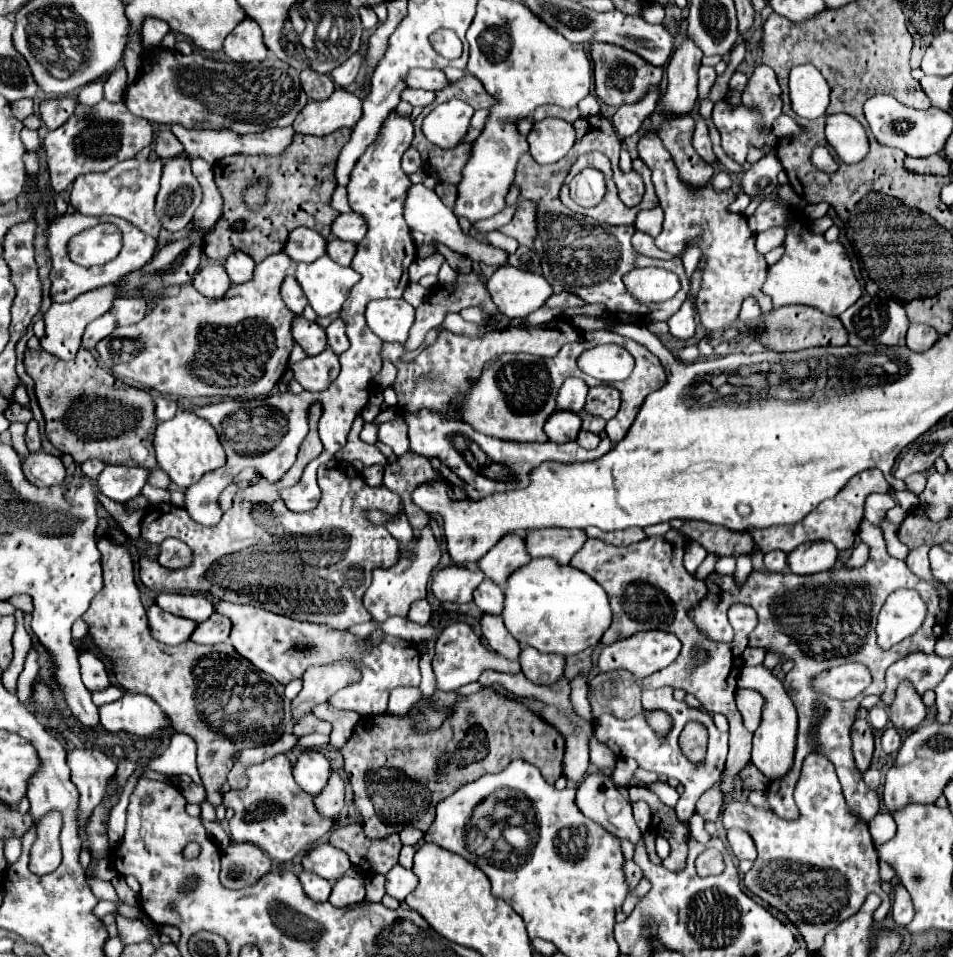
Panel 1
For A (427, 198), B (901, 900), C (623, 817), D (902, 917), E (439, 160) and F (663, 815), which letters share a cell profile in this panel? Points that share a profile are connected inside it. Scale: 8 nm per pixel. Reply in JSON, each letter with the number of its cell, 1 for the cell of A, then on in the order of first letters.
{"A":1,"B":2,"C":3,"D":2,"E":4,"F":5}

